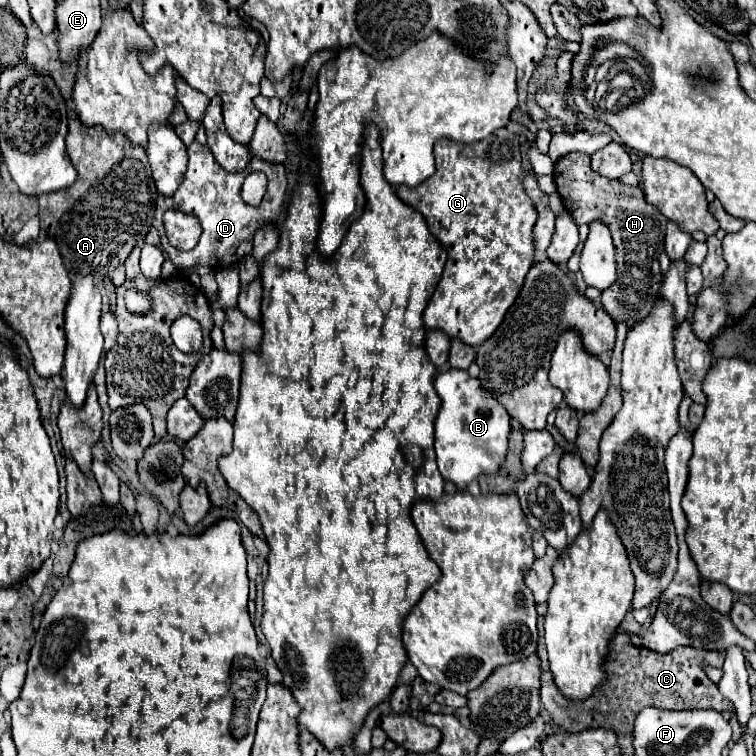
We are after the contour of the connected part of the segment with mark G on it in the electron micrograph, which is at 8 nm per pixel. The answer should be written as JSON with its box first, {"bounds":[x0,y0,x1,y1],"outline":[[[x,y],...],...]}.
{"bounds":[395,129,537,347],"outline":[[[497,129],[475,145],[437,141],[433,153],[435,173],[429,179],[415,189],[401,187],[401,193],[395,189],[403,203],[427,219],[431,235],[445,243],[449,253],[423,323],[429,331],[443,331],[451,339],[479,347],[503,321],[533,265],[531,233],[537,213],[523,191],[519,137]]]}

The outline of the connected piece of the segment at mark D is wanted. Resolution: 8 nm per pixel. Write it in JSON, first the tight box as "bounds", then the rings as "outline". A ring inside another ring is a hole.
{"bounds":[153,141,287,269],"outline":[[[193,141],[189,145],[189,169],[185,173],[183,185],[179,187],[179,191],[165,199],[159,197],[157,199],[157,211],[155,211],[155,219],[153,225],[159,229],[161,235],[161,247],[167,253],[167,257],[173,261],[175,267],[183,269],[183,267],[201,267],[201,265],[209,265],[209,267],[229,267],[235,265],[237,261],[237,251],[241,247],[241,243],[251,243],[253,233],[263,225],[263,223],[271,223],[277,225],[279,219],[283,215],[283,207],[285,207],[285,193],[287,193],[287,177],[285,177],[285,169],[283,165],[275,165],[275,163],[267,163],[259,157],[253,157],[251,163],[247,165],[245,171],[241,173],[227,173],[213,157],[213,153],[209,151],[207,145],[199,145],[197,141]],[[251,171],[263,171],[269,179],[267,185],[267,193],[261,201],[259,207],[249,207],[241,201],[239,191],[243,185],[243,179],[251,173]],[[167,209],[179,209],[187,215],[195,215],[203,227],[201,239],[199,243],[191,249],[191,251],[181,251],[177,247],[173,247],[165,235],[165,227],[163,227],[163,213]]]}

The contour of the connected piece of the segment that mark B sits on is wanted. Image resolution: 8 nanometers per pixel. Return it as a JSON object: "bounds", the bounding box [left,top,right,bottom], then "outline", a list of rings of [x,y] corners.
{"bounds":[435,369,511,491],"outline":[[[463,369],[439,373],[435,377],[435,389],[441,397],[441,409],[435,421],[437,465],[443,479],[455,483],[459,491],[465,491],[471,481],[483,475],[495,475],[501,469],[507,457],[511,415]]]}

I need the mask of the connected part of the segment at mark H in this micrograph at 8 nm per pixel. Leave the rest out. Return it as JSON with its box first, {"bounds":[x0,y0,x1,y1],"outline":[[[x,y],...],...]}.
{"bounds":[555,153,667,329],"outline":[[[569,153],[561,157],[555,163],[557,193],[577,225],[599,219],[609,227],[617,255],[617,281],[601,293],[601,305],[615,323],[625,323],[631,329],[651,313],[659,299],[659,289],[663,285],[659,253],[665,249],[667,219],[645,201],[641,187],[629,187],[621,181],[601,177],[591,169],[589,161],[591,157],[585,153]]]}

